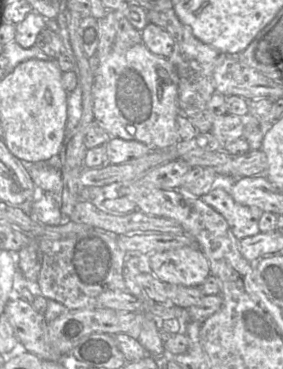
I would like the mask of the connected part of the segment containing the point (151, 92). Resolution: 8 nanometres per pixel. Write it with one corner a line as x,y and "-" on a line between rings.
142,42
124,51
112,50
95,70
94,121
111,139
136,140
151,150
167,149
180,141
178,82
169,59
152,53

